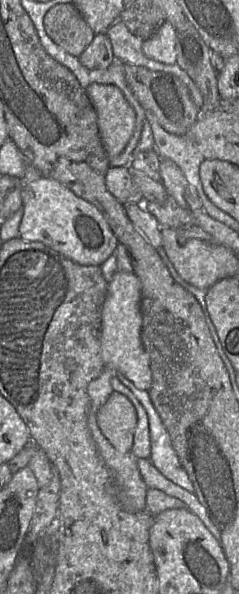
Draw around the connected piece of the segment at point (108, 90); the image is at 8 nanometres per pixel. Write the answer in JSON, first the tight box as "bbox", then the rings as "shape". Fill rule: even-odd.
{"bbox":[87,83,136,159],"shape":[[[92,83],[87,95],[96,110],[99,134],[110,159],[117,157],[131,138],[136,113],[120,88],[113,84]]]}

